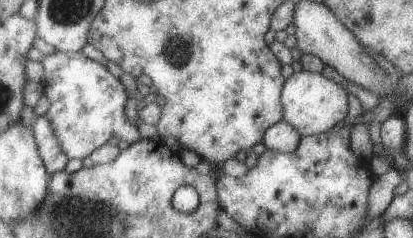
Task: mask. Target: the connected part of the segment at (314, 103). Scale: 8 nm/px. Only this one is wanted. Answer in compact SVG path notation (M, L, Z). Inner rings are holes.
M302 70L294 72L285 80L281 93L283 105L283 120L291 124L303 137L316 135L331 130L349 114L347 112L347 90L333 80L323 76L323 73L314 73Z

